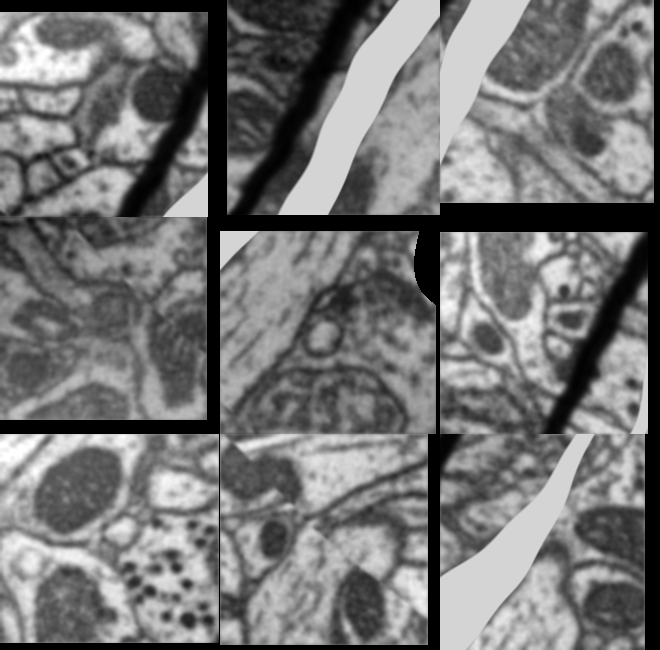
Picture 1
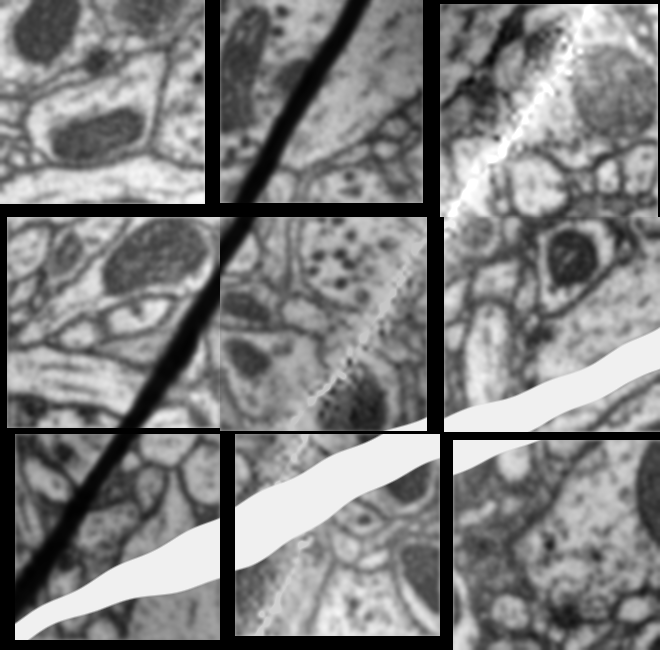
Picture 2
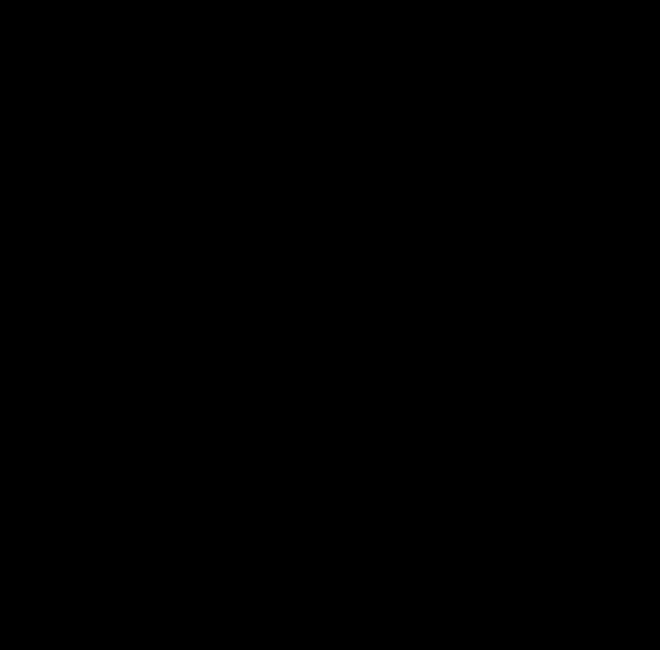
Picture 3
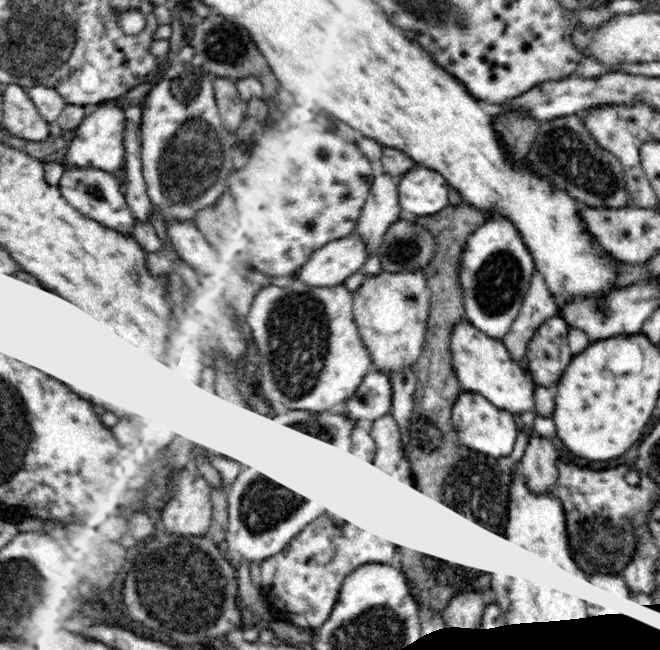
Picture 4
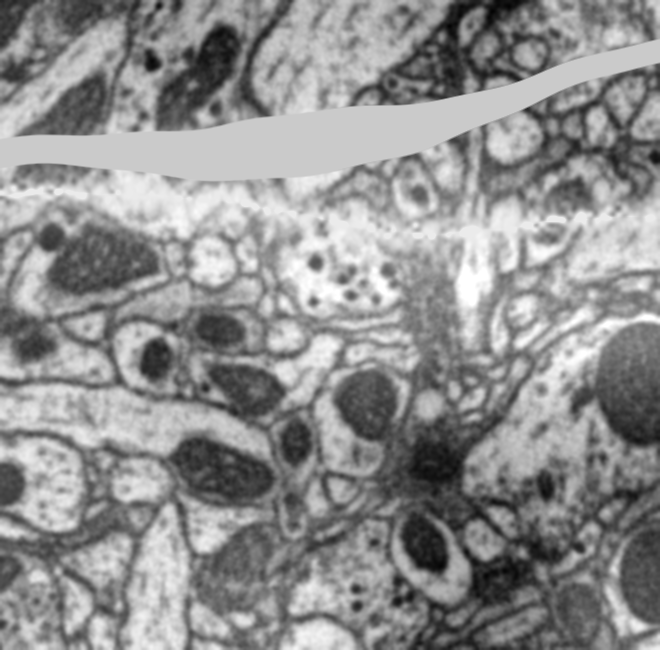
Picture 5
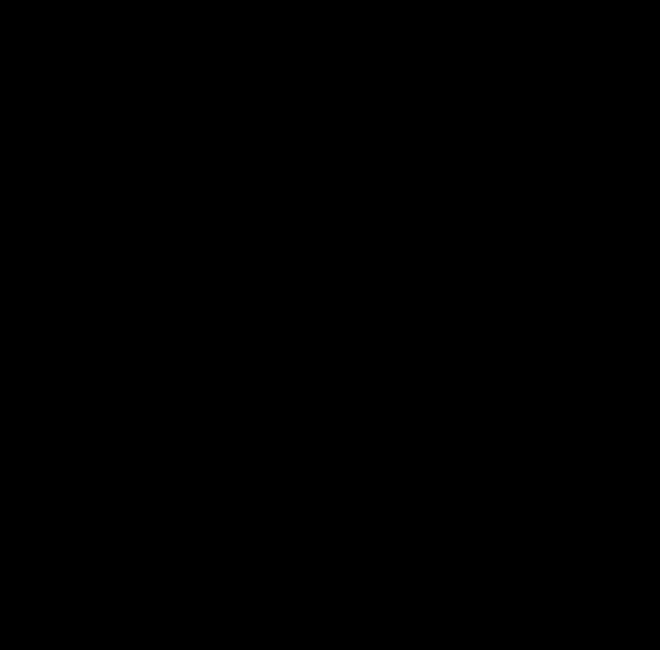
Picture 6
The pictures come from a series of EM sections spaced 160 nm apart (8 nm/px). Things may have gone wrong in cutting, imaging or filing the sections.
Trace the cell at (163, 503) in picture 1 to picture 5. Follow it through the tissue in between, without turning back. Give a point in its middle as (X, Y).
(285, 336)

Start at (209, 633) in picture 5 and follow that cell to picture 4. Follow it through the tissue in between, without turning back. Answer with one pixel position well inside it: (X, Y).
(462, 613)

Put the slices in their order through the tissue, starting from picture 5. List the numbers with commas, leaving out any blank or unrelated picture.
5, 2, 4, 1

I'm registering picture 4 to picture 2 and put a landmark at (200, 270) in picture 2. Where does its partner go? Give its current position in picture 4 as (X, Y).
(527, 173)

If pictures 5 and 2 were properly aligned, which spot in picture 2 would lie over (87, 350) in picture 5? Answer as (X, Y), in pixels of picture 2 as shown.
(161, 330)

